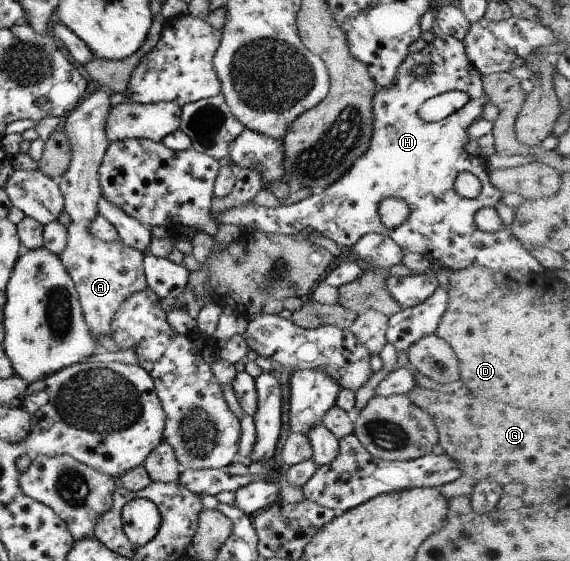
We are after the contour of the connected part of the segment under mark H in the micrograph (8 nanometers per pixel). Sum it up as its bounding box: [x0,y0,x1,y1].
[211,34,545,275]

